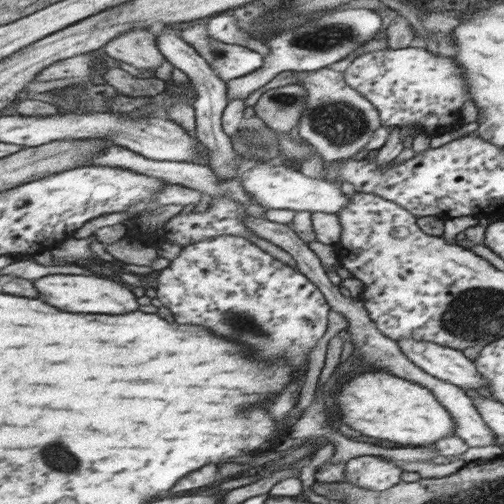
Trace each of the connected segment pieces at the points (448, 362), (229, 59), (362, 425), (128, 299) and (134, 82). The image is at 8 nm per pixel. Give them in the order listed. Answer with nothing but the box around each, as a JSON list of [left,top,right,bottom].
[[398,338,488,391],[182,22,266,83],[334,372,456,447],[36,274,140,314],[104,67,167,99]]

